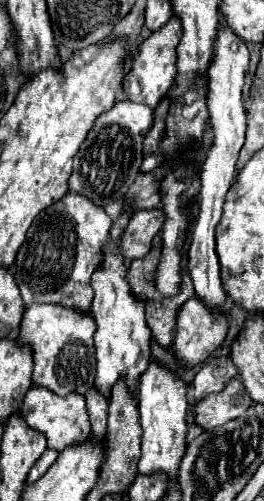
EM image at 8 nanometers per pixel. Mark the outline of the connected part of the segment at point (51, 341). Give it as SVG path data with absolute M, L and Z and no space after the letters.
M32 304L26 308L20 324L20 340L34 350L32 382L44 386L54 394L66 396L70 392L86 394L96 380L96 348L94 348L96 320L90 312L66 308L60 304Z

